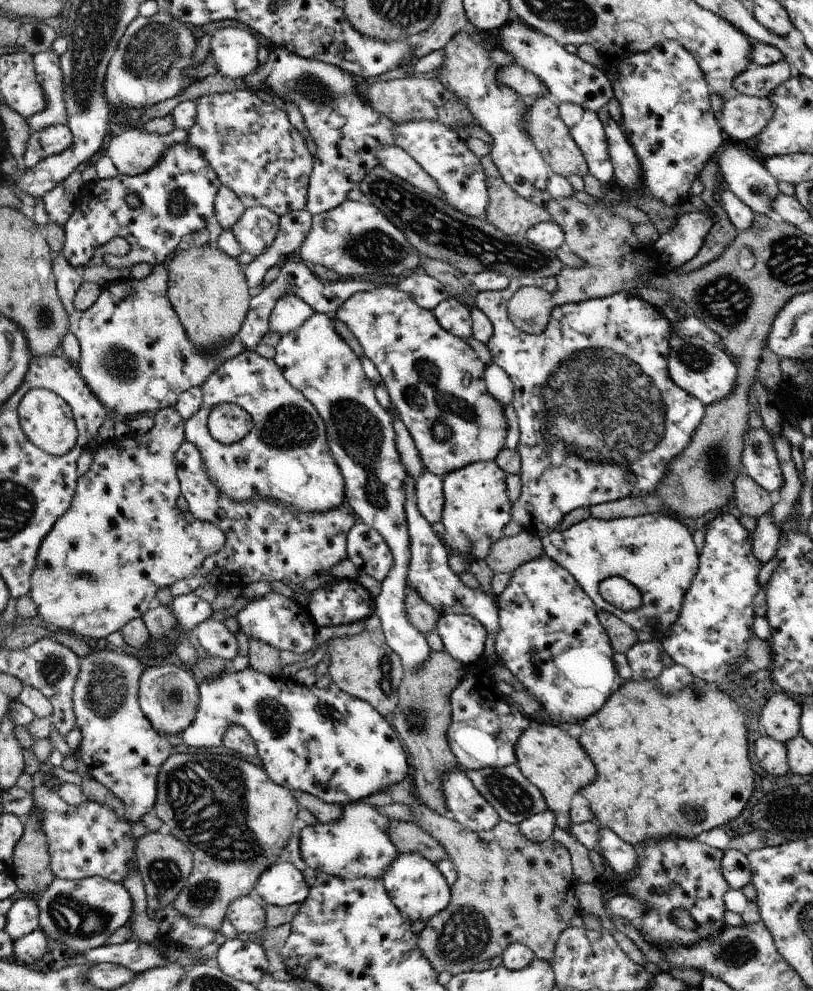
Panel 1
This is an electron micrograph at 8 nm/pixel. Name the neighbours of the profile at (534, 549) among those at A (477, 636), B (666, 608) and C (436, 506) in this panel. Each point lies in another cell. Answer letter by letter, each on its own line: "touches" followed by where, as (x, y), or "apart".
A: apart
B: touches (542, 546)
C: apart

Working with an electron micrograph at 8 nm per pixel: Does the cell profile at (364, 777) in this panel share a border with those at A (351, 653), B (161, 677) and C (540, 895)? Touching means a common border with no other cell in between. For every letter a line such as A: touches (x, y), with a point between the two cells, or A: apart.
A: touches (358, 698)
B: touches (196, 709)
C: touches (394, 784)

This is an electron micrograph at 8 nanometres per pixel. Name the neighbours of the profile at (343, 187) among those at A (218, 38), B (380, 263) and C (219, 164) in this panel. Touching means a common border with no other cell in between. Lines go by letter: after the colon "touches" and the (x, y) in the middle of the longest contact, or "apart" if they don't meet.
A: touches (250, 72)
B: touches (330, 209)
C: touches (308, 182)

